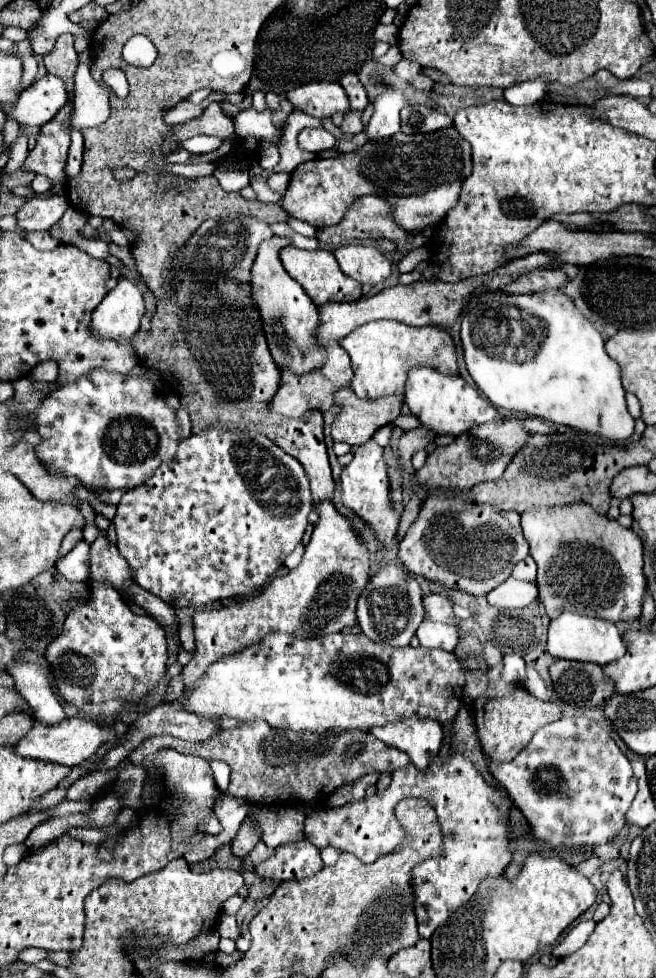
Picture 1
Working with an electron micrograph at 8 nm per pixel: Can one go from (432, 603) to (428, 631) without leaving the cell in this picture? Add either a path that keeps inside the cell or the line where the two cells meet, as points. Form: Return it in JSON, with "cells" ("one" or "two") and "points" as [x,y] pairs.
{"cells":"two","points":[[426,619],[434,620],[435,622],[450,624],[458,630],[458,633],[460,635]]}

